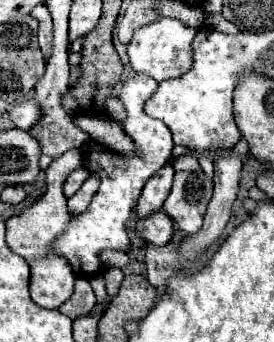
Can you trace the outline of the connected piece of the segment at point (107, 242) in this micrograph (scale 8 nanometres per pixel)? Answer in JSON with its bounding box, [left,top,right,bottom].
[52,73,172,279]

